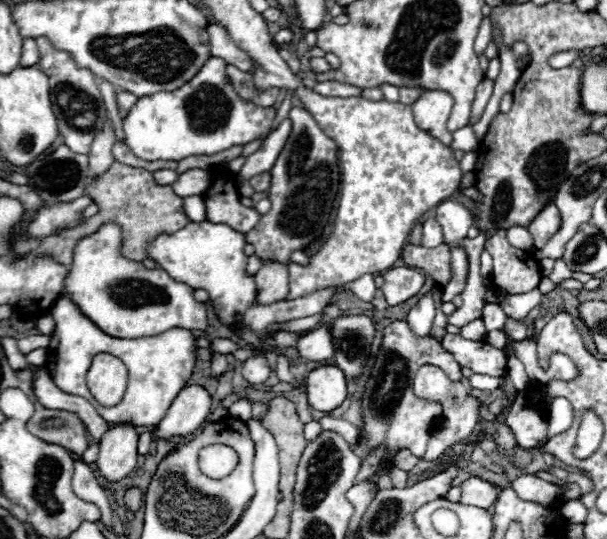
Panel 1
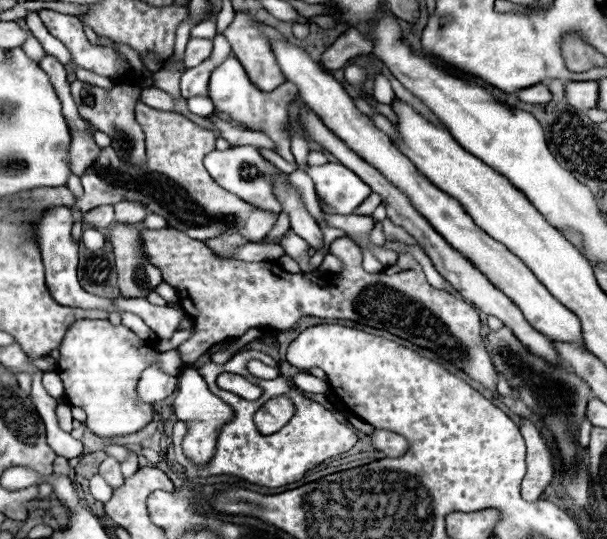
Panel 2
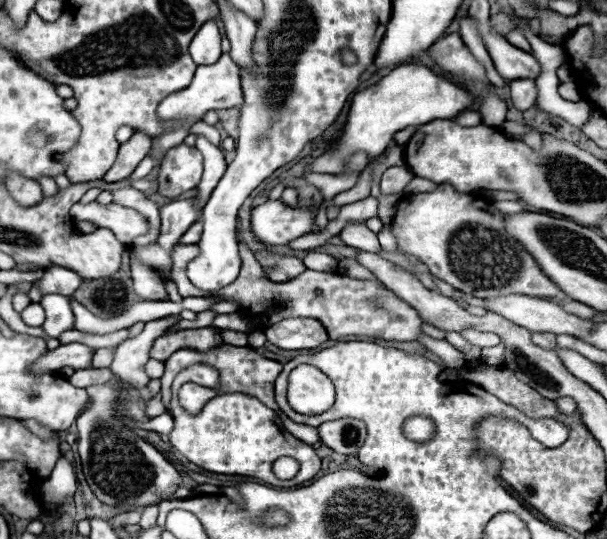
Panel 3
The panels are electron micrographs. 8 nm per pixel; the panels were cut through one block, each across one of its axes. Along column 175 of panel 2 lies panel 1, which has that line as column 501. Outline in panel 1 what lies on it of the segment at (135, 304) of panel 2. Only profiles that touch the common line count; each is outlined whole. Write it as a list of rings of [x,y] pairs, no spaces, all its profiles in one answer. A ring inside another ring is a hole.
[[[488,304],[488,306],[484,306],[482,320],[484,320],[488,332],[490,332],[490,330],[502,330],[502,332],[504,332],[504,326],[506,326],[508,316],[506,316],[504,310],[500,308],[500,304]]]

